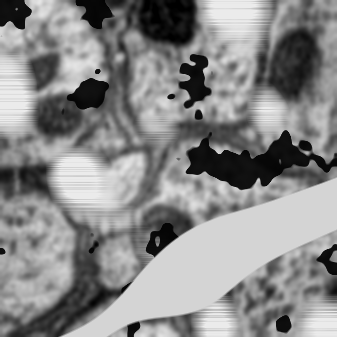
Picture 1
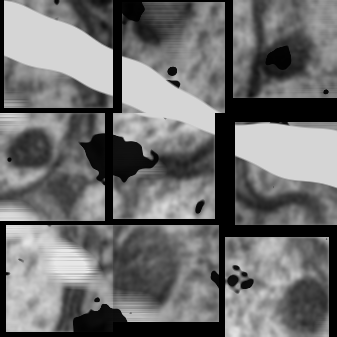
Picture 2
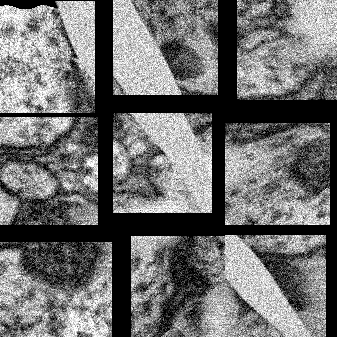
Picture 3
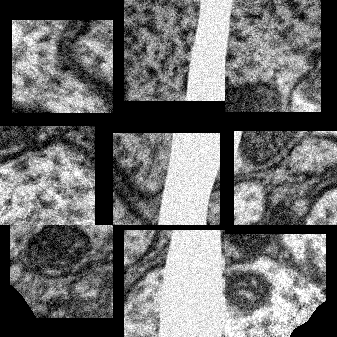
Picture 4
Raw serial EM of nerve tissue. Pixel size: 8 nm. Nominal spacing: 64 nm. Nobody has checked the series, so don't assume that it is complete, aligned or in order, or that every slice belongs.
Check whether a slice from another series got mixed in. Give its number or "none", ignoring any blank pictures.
none

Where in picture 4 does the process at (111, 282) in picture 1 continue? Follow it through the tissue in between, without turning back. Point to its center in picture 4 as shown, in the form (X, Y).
(314, 155)

